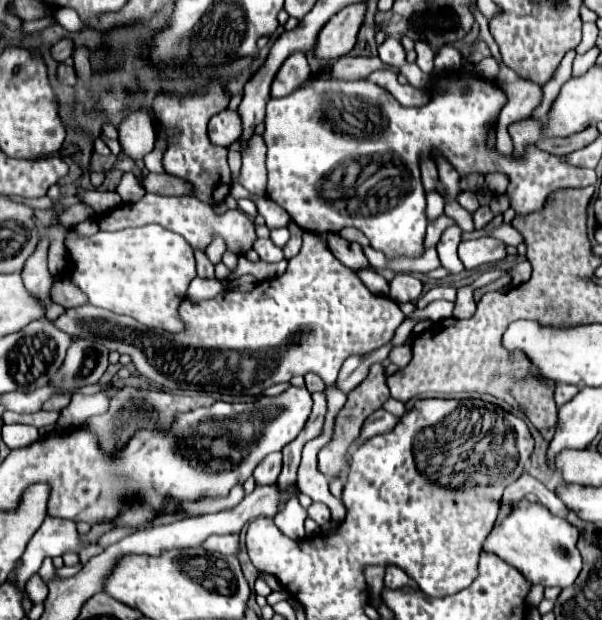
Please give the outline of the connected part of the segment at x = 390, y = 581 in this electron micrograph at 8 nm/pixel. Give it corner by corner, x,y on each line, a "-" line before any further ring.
387,566
387,574
385,574
385,586
389,590
401,590
405,586
413,588
413,590
419,590
419,586
397,566

